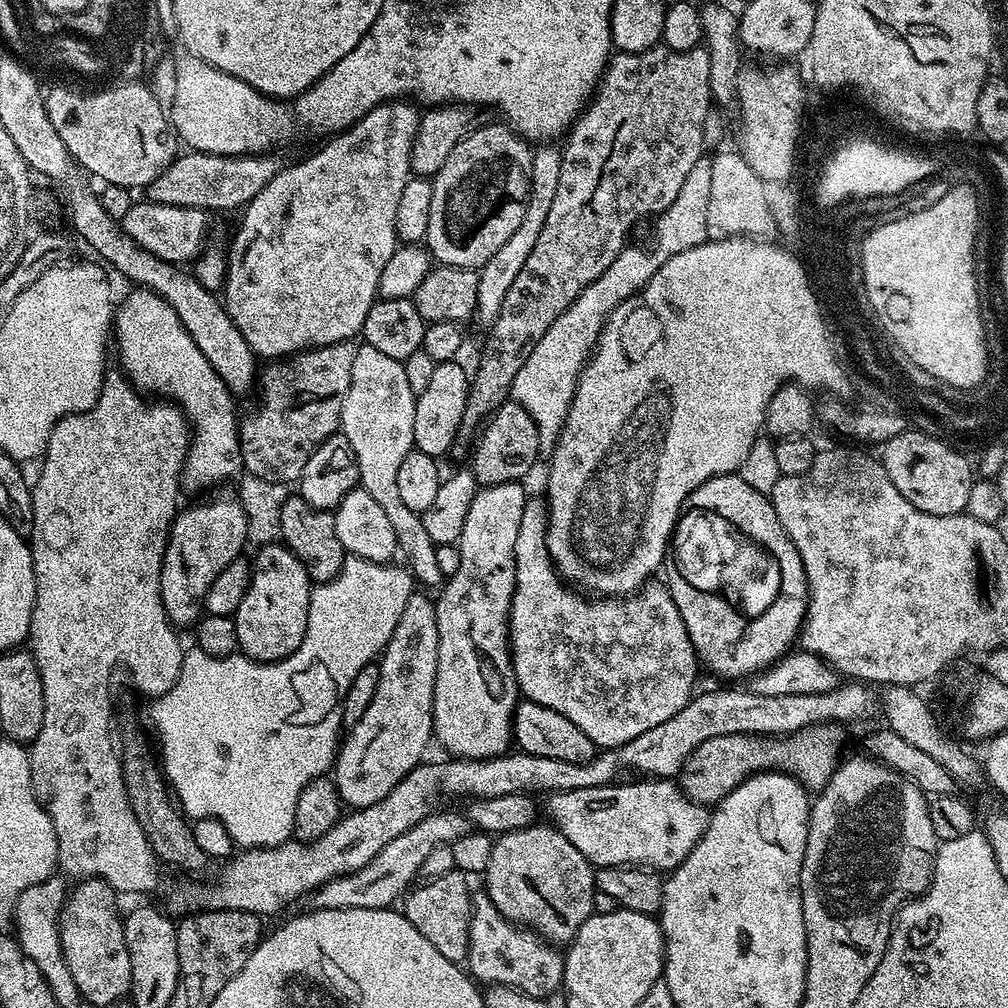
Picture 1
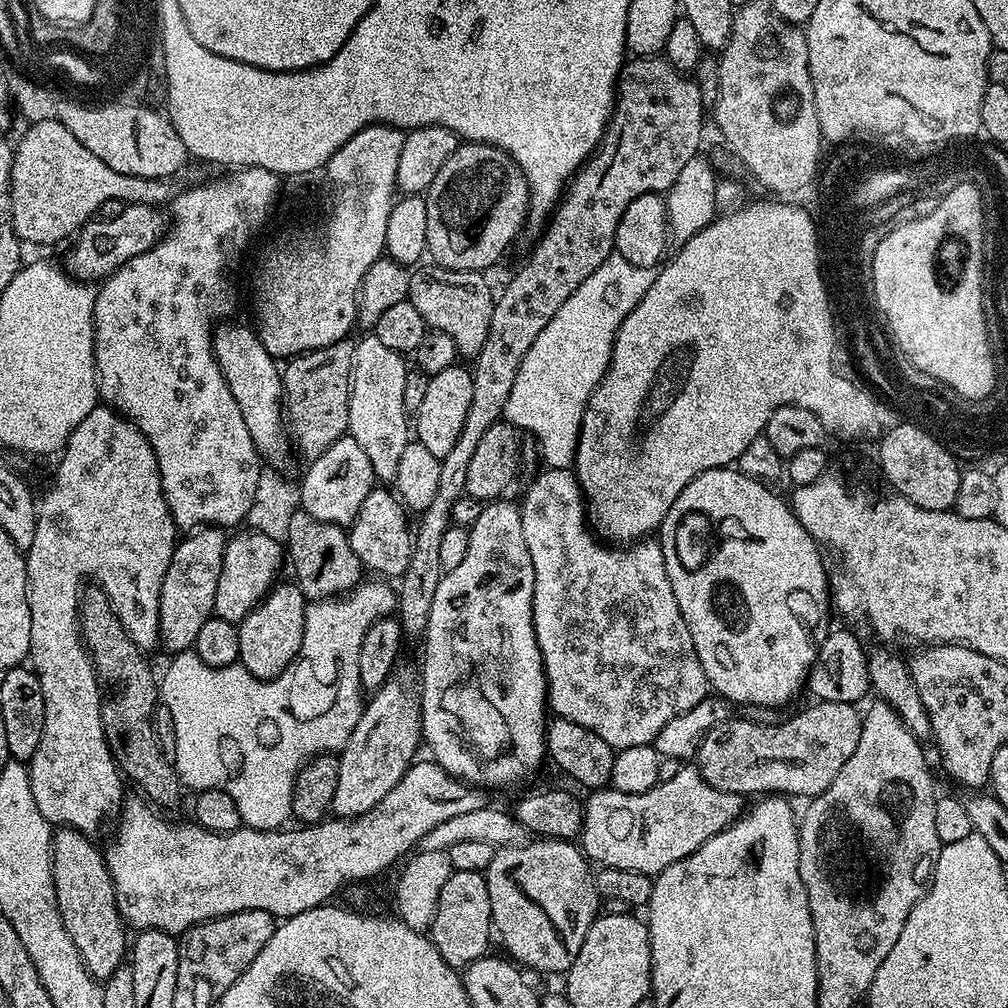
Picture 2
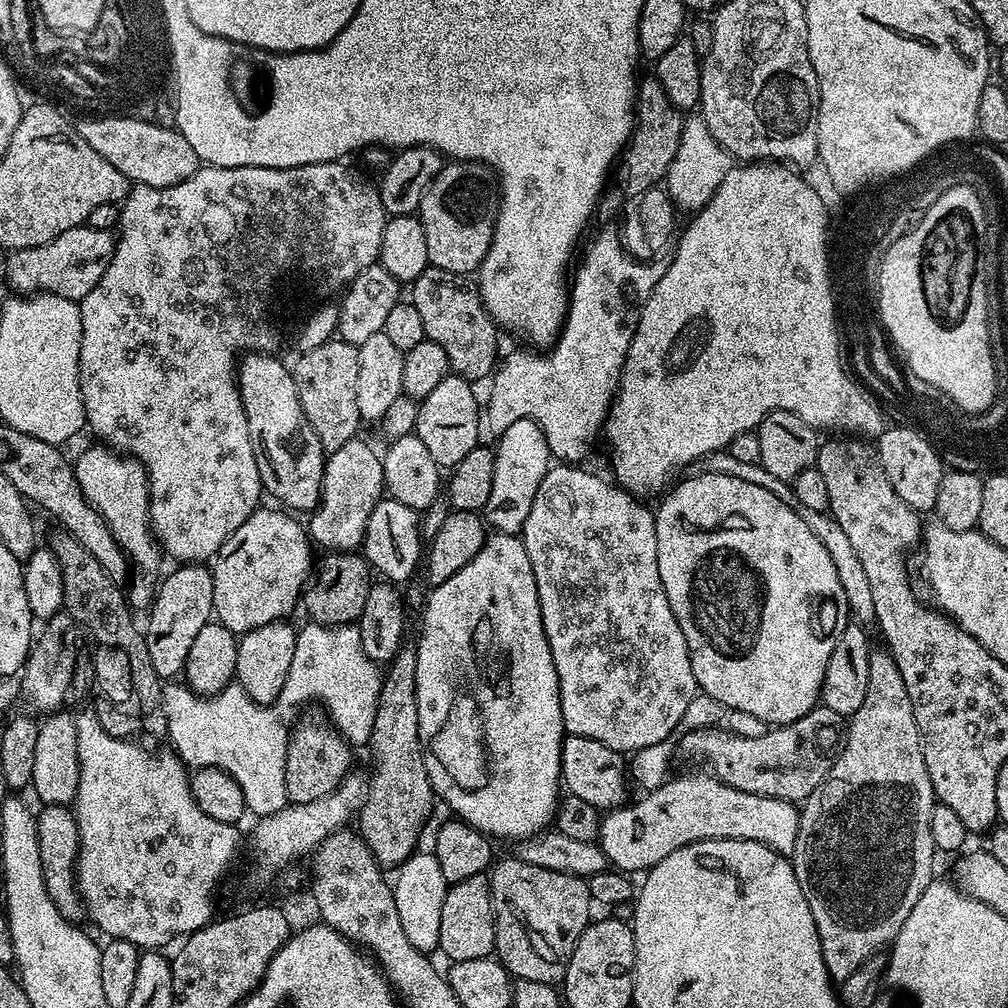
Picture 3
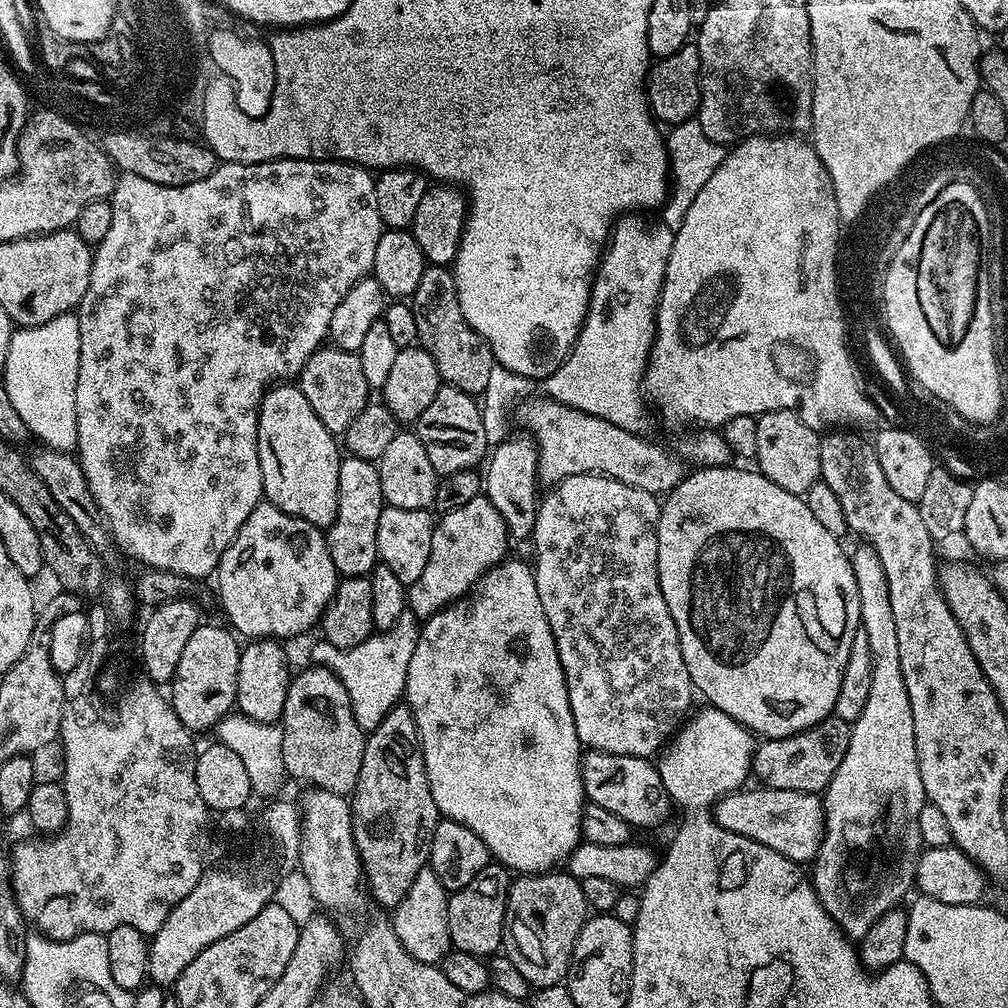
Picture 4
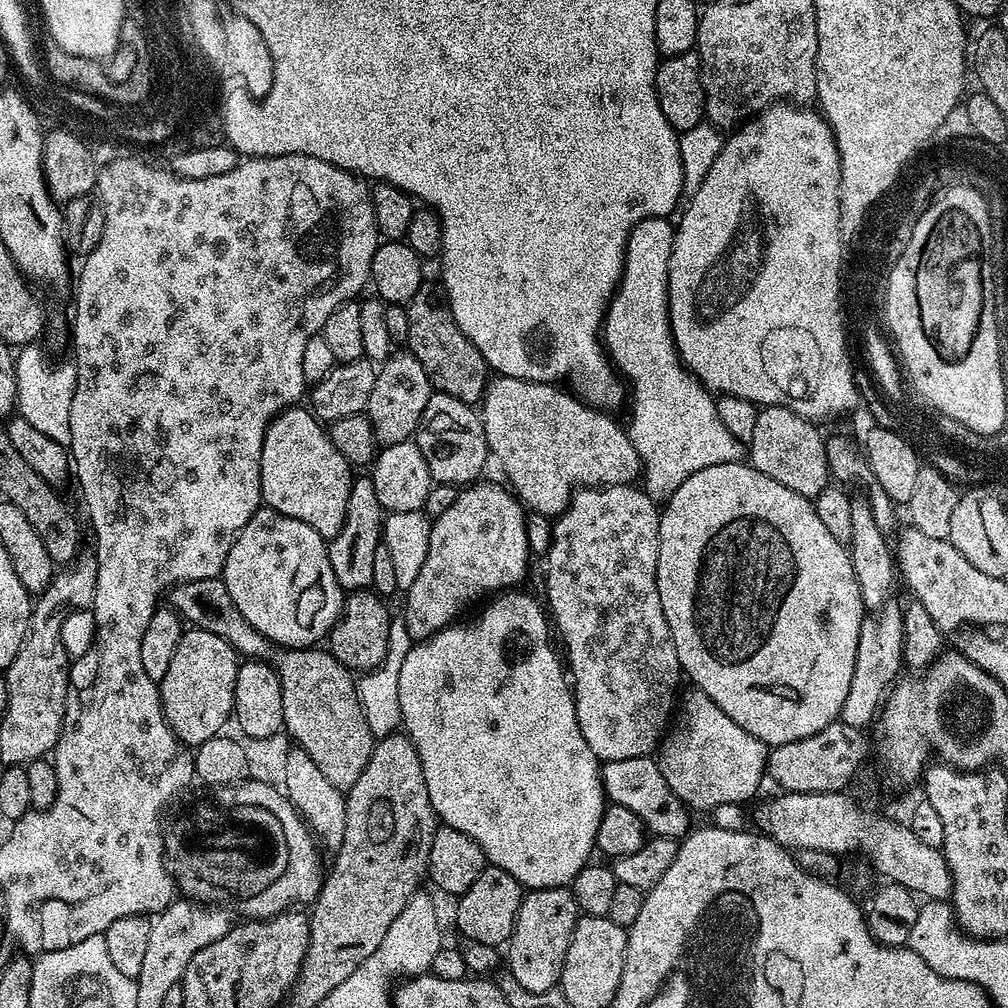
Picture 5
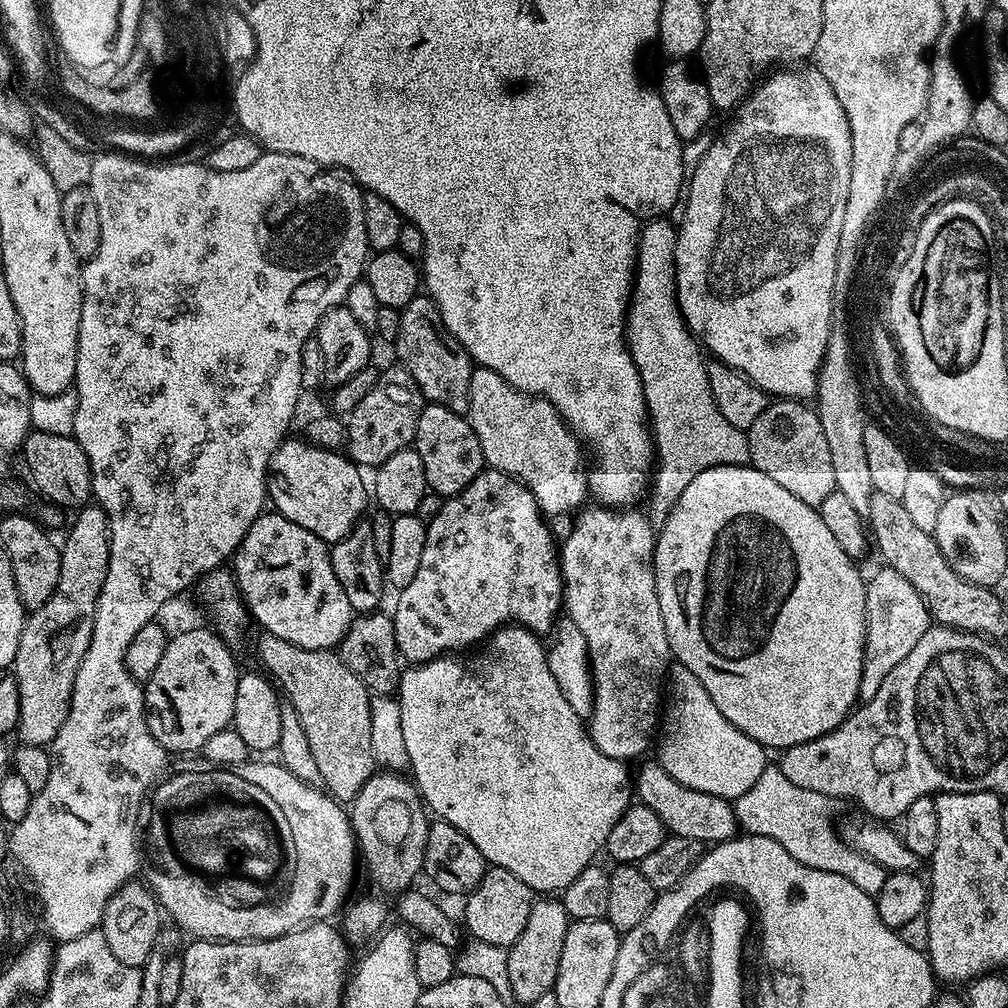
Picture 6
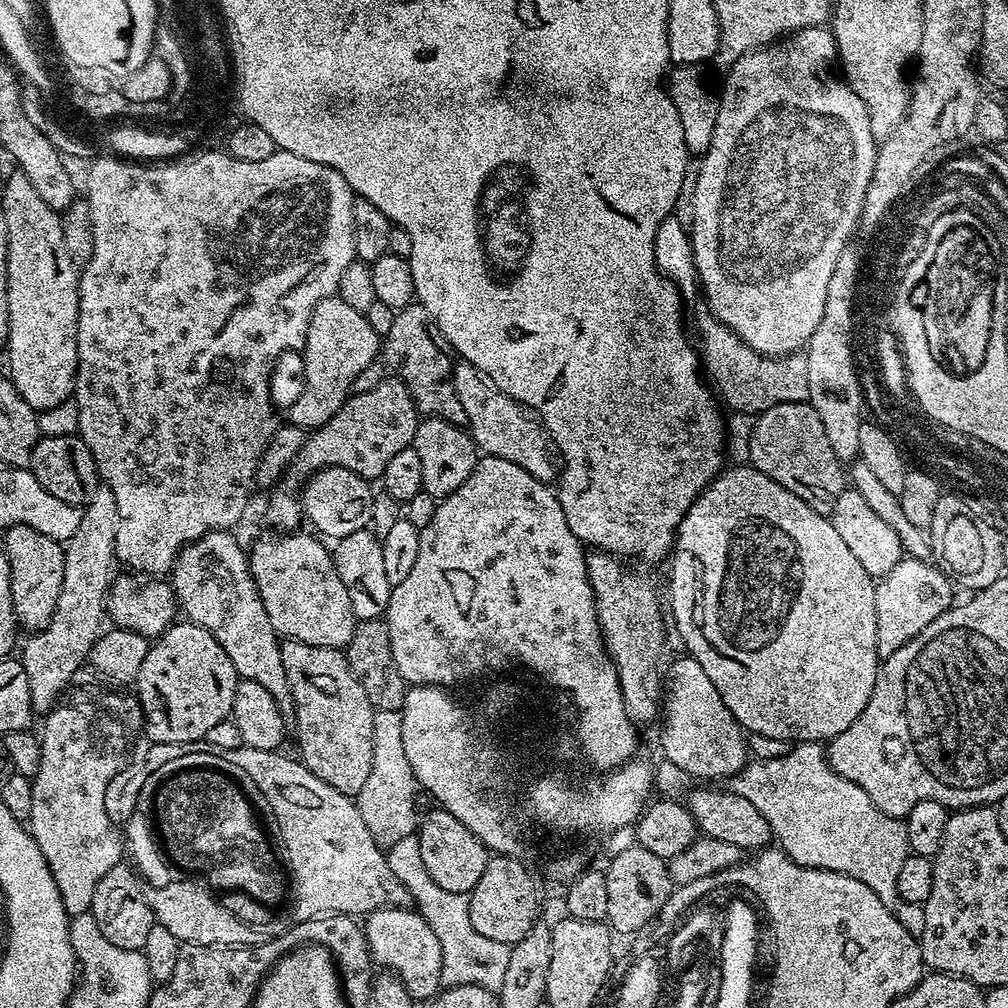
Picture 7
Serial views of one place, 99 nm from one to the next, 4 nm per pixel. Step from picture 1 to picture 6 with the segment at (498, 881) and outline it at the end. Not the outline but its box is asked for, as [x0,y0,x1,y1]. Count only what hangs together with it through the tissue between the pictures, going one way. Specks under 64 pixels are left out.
[507,898,569,1006]

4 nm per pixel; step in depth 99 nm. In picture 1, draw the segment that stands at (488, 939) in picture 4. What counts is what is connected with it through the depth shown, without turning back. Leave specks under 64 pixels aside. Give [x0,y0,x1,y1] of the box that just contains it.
[402,870,474,962]

